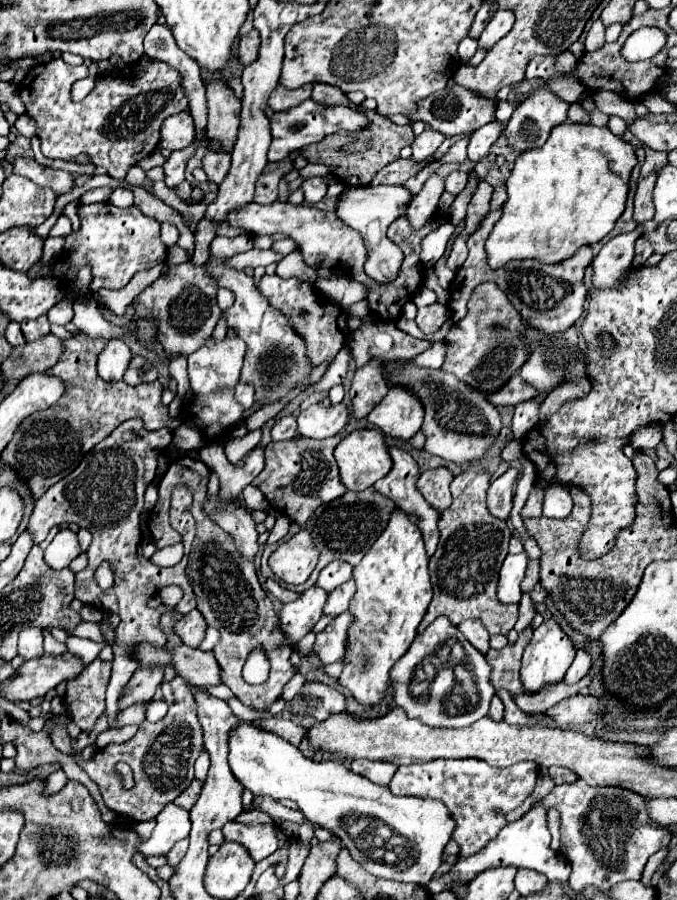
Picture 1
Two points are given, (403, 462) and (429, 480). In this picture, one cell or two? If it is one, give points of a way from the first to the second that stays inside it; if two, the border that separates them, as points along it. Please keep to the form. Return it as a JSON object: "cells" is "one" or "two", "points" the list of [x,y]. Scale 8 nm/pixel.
{"cells":"two","points":[[420,472],[416,483],[417,488],[425,497],[425,500],[432,504],[433,508],[440,513]]}

